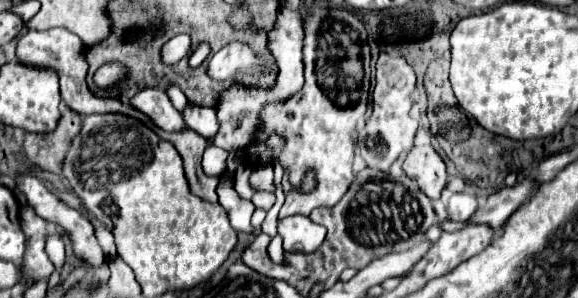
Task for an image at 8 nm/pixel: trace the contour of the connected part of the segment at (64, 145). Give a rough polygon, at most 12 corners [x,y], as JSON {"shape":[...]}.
{"shape":[[69,108],[57,130],[25,134],[25,156],[61,174],[81,120]]}

